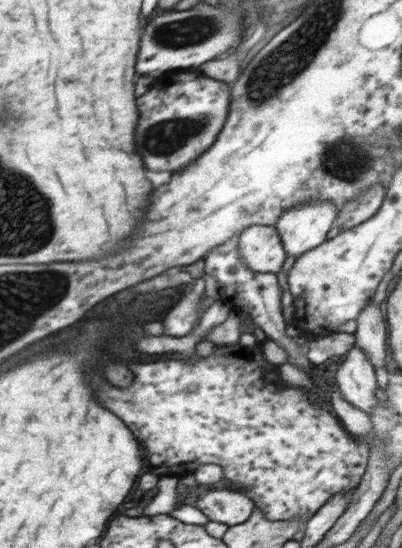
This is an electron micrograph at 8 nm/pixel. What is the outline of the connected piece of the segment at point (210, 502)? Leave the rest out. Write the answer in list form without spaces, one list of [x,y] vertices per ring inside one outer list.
[[[209,491],[199,495],[197,507],[211,520],[229,527],[249,519],[256,508],[255,502],[241,491]]]

